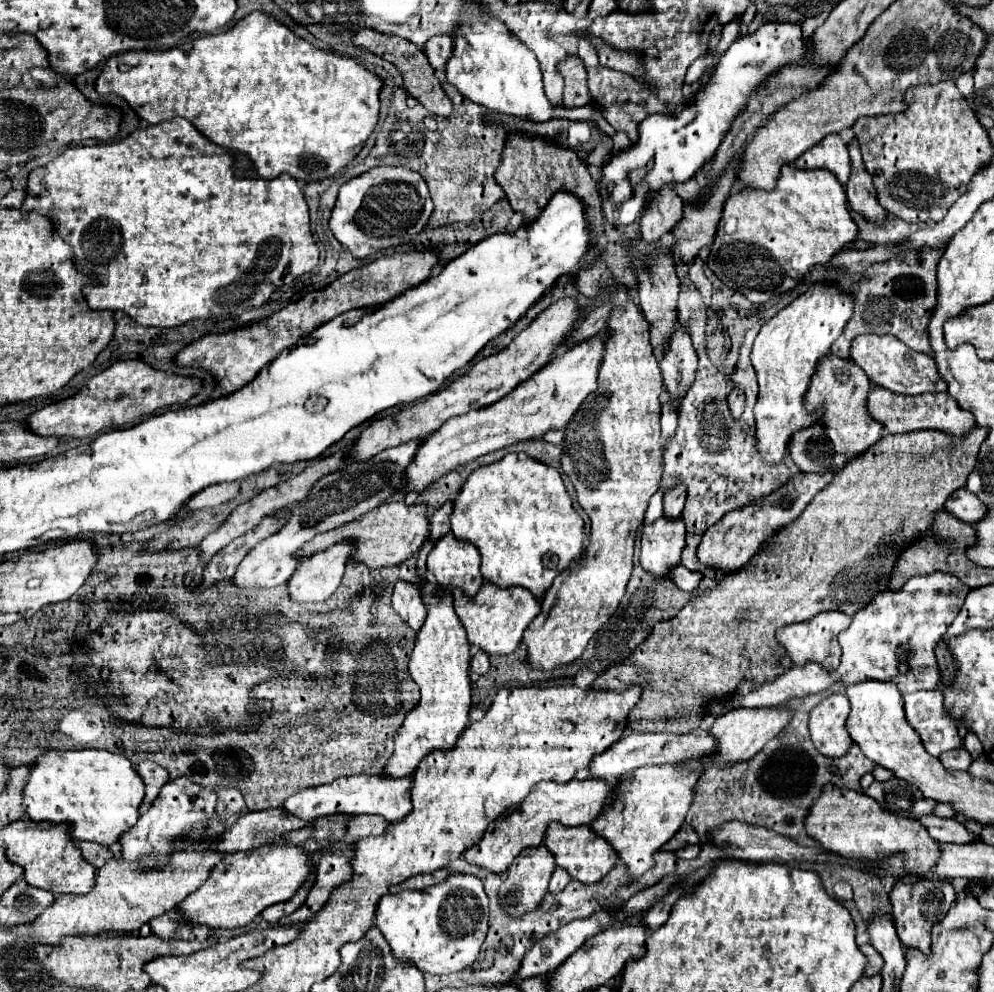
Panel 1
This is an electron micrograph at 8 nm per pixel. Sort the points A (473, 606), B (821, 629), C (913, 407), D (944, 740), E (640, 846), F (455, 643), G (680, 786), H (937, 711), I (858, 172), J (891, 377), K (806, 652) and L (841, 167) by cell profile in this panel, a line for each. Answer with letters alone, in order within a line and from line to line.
A
B K
C
D H
E G
F
I
J
L

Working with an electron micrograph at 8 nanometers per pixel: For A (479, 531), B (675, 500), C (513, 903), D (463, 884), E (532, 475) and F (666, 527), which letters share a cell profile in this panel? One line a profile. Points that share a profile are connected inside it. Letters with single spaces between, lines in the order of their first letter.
A E
B
C
D
F

